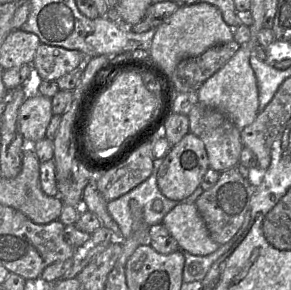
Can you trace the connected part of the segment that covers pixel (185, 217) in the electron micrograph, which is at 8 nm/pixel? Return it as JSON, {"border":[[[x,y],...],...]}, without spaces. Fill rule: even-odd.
{"border":[[[180,202],[161,222],[176,240],[179,250],[206,256],[219,247],[210,237],[209,230],[194,203]]]}

